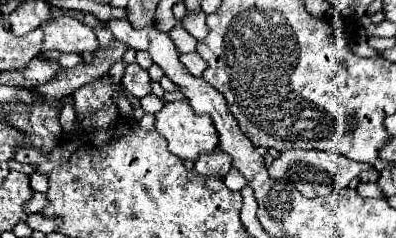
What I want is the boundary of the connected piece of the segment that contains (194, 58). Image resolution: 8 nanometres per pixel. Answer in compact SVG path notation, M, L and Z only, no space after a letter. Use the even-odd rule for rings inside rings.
M190 52L190 54L180 54L180 60L184 62L184 66L188 68L188 72L192 72L194 76L200 76L206 68L206 62L200 58L198 52Z

